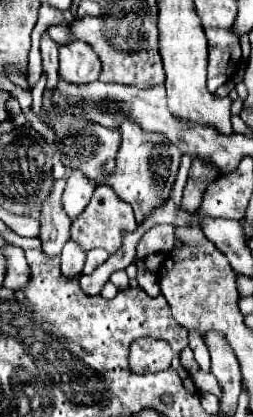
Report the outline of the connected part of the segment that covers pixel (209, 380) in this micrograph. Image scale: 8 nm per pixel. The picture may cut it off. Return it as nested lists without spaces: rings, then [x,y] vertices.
[[[199,370],[191,375],[196,387],[202,392],[209,392],[217,396],[220,400],[222,391],[216,377],[212,373],[204,373]]]

